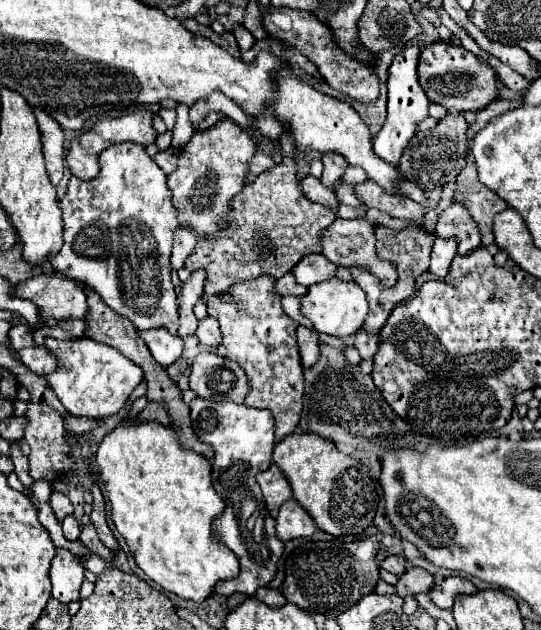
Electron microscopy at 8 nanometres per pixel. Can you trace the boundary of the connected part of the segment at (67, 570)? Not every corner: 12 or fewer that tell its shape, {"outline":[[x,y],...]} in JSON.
{"outline":[[59,549],[49,577],[53,597],[67,605],[79,599],[85,567]]}

